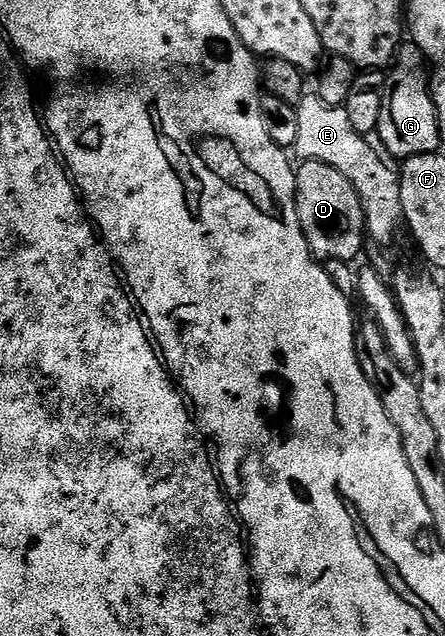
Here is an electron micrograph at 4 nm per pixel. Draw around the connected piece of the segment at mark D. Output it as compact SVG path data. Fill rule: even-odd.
M313 160L300 165L296 170L297 212L309 251L320 263L353 260L360 253L366 234L365 211L362 209L358 191L351 181L333 166Z

